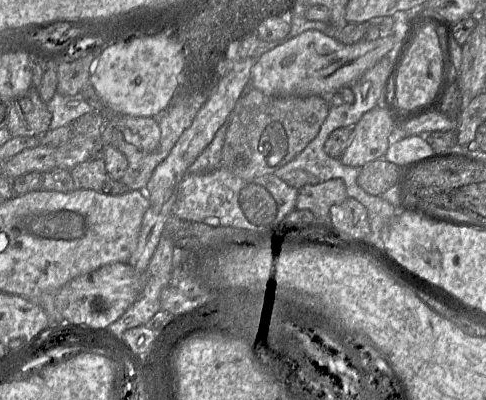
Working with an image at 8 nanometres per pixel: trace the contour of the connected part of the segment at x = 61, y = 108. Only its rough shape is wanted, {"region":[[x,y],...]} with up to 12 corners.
{"region":[[55,93],[49,130],[93,111],[80,93]]}

